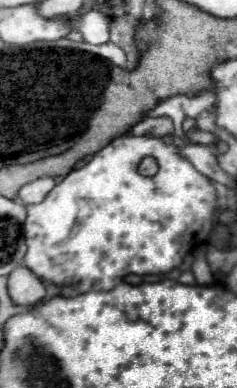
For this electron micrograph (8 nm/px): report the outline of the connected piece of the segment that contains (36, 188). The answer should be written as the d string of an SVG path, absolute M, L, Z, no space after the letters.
M38 178L34 182L28 182L20 188L18 200L24 204L38 204L46 198L46 194L54 188L54 184L56 184L54 178Z

